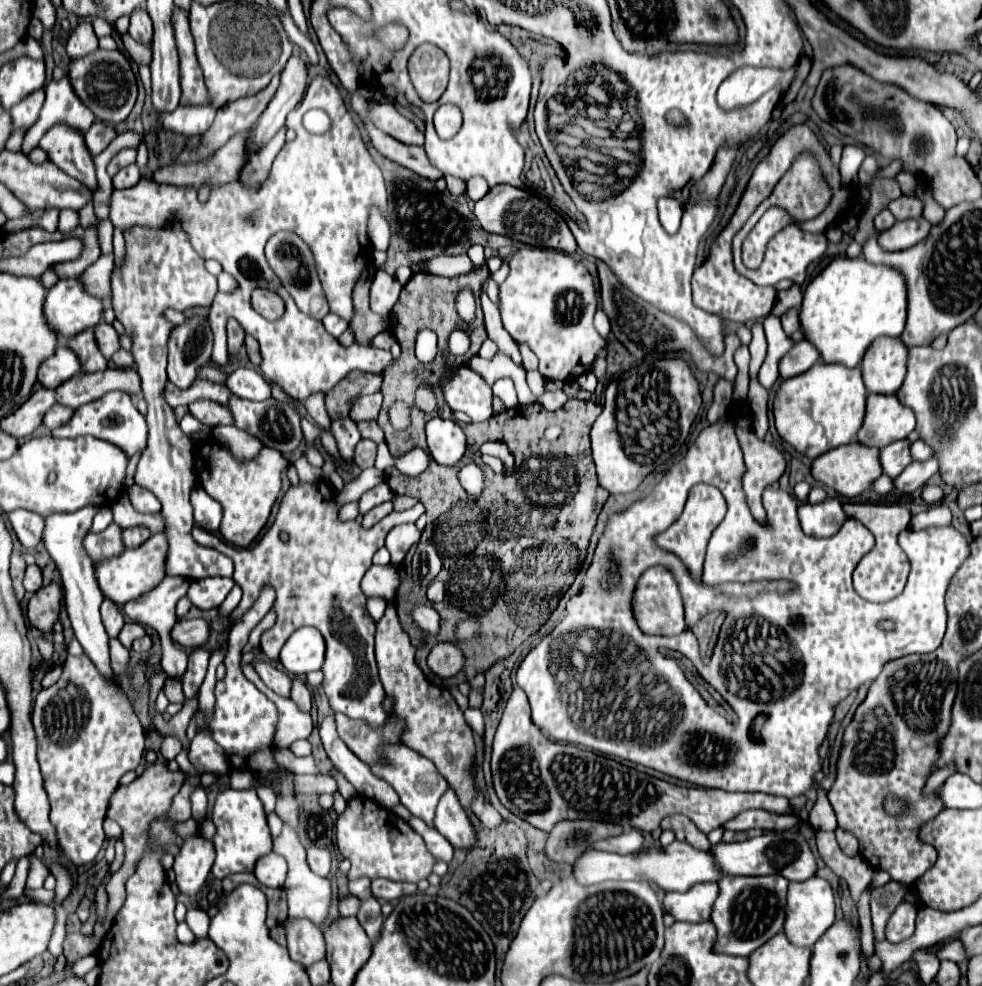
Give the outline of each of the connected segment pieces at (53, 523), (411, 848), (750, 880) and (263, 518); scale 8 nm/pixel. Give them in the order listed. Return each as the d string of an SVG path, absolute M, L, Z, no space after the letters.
M87 506L75 511L75 513L51 513L51 515L47 515L45 517L45 529L43 529L43 545L49 551L51 559L55 561L55 565L61 573L65 609L67 609L67 615L71 619L75 637L79 639L87 657L97 665L97 669L105 677L113 679L113 671L109 665L109 635L107 635L107 631L101 623L101 615L99 615L99 605L103 603L105 597L101 595L101 589L97 587L95 573L93 573L93 561L83 547L83 541L85 541L87 533L91 531L93 515L99 509L98 506Z
M353 799L337 819L337 849L351 861L349 879L384 877L392 881L419 883L433 873L437 859L427 851L425 841L389 809L375 805L371 799Z
M727 875L721 879L719 889L721 895L713 905L713 923L717 927L717 951L727 955L749 957L755 949L765 945L771 937L783 931L785 923L785 905L787 905L787 887L789 881L785 877L741 877L741 875Z
M209 439L197 447L195 467L199 483L223 507L223 521L219 531L225 541L233 543L235 547L249 547L257 539L281 493L281 475L287 465L289 461L271 447L263 447L259 455L249 461L237 459L227 445L215 439Z

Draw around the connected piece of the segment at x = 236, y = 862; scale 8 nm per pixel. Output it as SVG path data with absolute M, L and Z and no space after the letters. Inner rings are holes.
M227 789L227 791L219 793L215 799L215 805L211 809L211 821L215 823L215 829L217 829L215 837L213 837L213 847L215 847L217 857L211 867L211 875L215 881L221 881L231 873L253 871L257 859L271 853L271 849L273 849L263 803L259 801L259 797L253 789L249 789L249 791Z

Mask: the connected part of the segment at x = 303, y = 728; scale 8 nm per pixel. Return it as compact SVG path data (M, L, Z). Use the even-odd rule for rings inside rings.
M249 675L249 681L255 683L255 687L265 693L279 709L279 723L277 723L277 747L289 747L297 739L307 739L311 733L311 715L301 711L293 699L281 697L275 691L271 691L259 675Z

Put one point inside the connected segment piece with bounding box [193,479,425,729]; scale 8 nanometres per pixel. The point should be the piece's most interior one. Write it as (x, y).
(317, 573)

